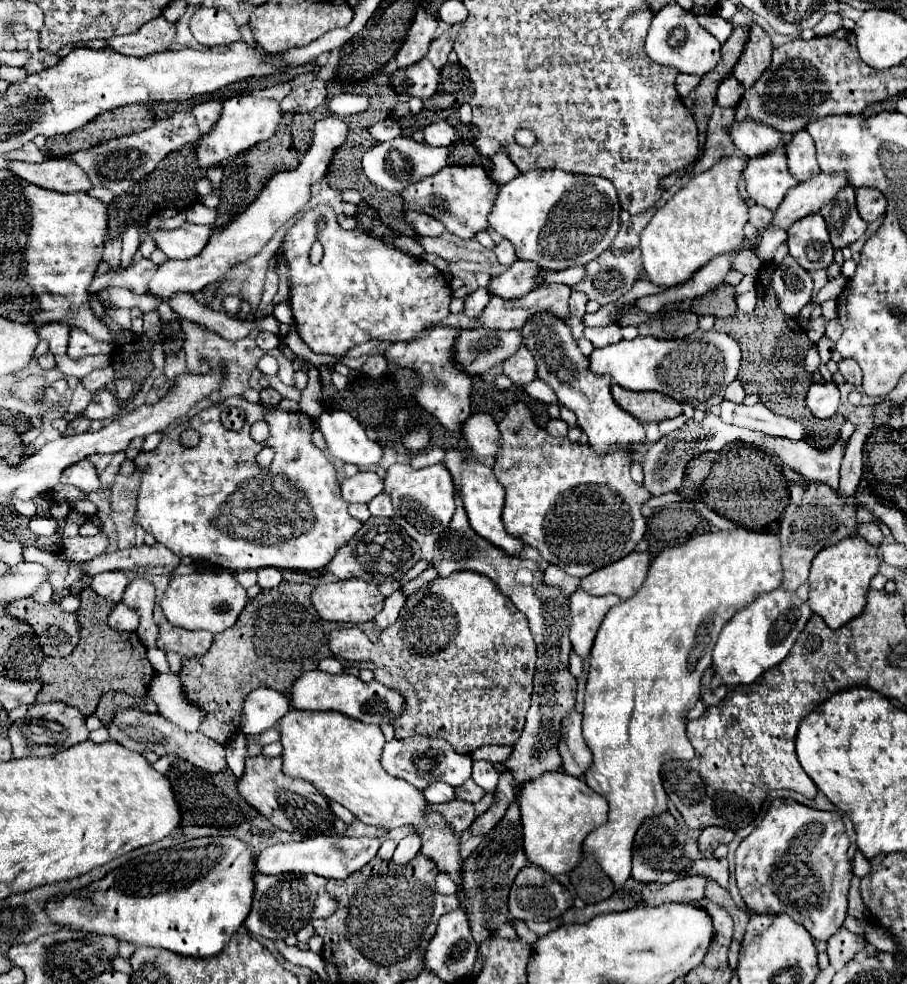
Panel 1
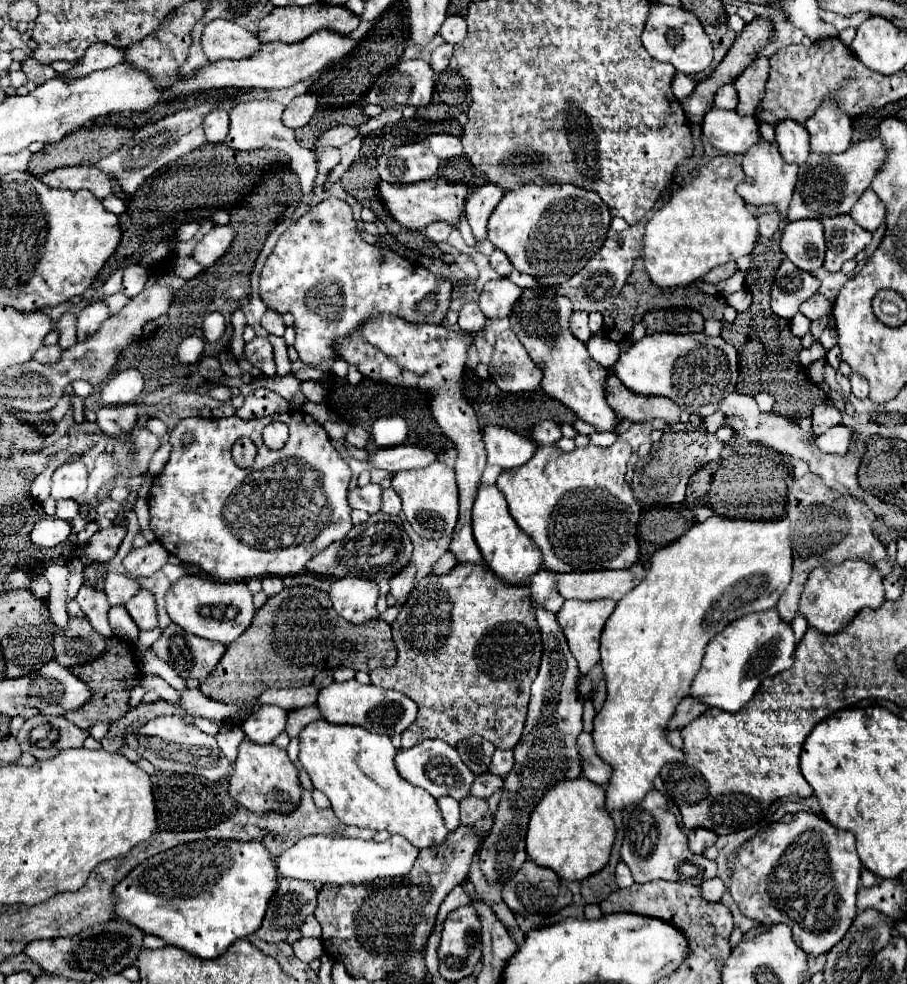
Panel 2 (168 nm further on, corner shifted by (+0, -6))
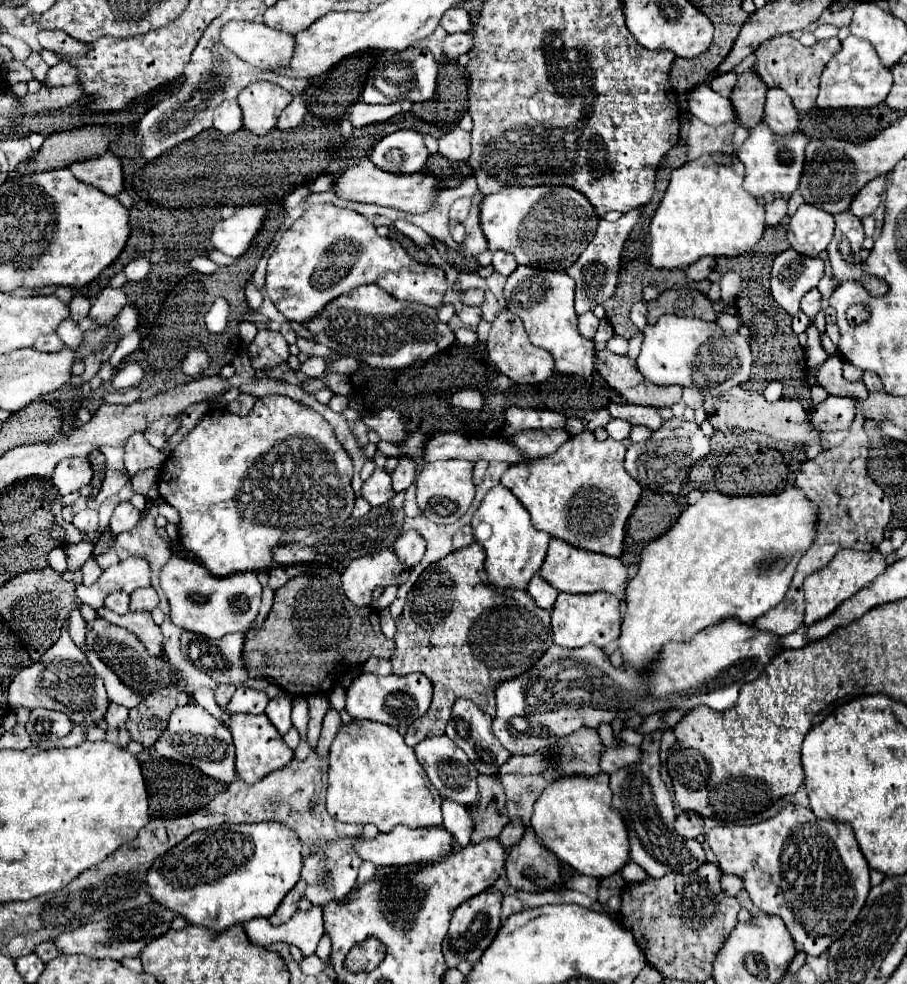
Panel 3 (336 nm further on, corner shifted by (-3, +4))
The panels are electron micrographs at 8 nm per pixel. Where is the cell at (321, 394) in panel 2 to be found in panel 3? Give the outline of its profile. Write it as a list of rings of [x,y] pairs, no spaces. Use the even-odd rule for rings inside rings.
[[[309,357],[303,365],[301,365],[301,371],[309,377],[321,377],[321,373],[325,371],[325,359],[323,357]]]

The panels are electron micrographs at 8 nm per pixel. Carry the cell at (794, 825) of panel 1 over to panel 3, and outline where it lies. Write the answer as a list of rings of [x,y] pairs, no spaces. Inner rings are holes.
[[[789,803],[775,817],[749,827],[713,827],[707,833],[707,843],[713,849],[721,871],[741,877],[751,901],[761,911],[781,917],[795,947],[807,955],[825,953],[829,945],[851,927],[871,889],[869,865],[849,825],[819,819],[809,807]]]

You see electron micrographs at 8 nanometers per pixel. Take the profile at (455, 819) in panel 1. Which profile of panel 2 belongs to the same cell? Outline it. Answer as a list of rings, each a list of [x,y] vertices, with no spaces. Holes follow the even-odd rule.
[[[468,795],[466,799],[460,801],[460,823],[462,825],[472,825],[482,831],[482,839],[490,833],[490,827],[494,823],[492,813],[488,811],[488,805],[484,799],[474,799]]]

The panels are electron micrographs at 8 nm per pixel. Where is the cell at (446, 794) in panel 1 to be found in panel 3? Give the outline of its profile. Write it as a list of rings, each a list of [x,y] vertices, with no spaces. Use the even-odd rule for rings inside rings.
[[[443,801],[443,825],[453,833],[457,843],[469,845],[471,833],[473,833],[473,819],[469,817],[467,809],[463,805],[457,805],[455,801]]]

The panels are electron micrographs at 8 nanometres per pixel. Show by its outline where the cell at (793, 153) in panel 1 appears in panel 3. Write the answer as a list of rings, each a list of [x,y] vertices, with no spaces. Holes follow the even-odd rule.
[[[767,89],[767,101],[765,101],[765,117],[763,121],[773,129],[773,133],[797,133],[797,109],[793,107],[789,95],[783,89]]]

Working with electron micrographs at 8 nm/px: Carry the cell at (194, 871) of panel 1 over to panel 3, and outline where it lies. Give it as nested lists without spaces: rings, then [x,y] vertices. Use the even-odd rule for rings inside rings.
[[[283,823],[219,825],[189,835],[181,845],[157,859],[147,875],[153,899],[187,917],[191,925],[223,931],[253,917],[275,913],[283,897],[301,879],[301,841]]]

